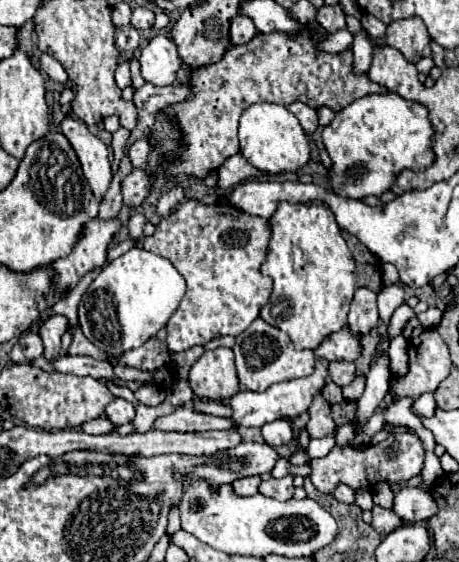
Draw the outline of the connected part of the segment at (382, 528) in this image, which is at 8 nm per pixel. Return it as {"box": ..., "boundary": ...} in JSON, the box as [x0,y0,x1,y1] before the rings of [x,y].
{"box":[371,504,401,534],"boundary":[[[375,504],[371,512],[373,512],[373,522],[371,522],[371,526],[373,526],[379,534],[389,534],[389,532],[393,532],[393,530],[401,524],[401,518],[399,518],[393,510],[387,510],[387,508],[379,506],[379,504]]]}

